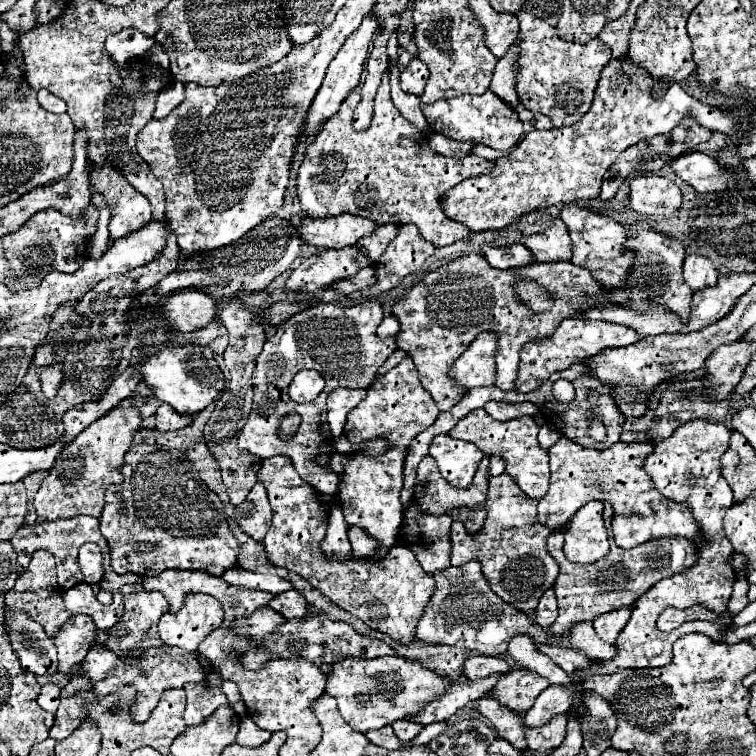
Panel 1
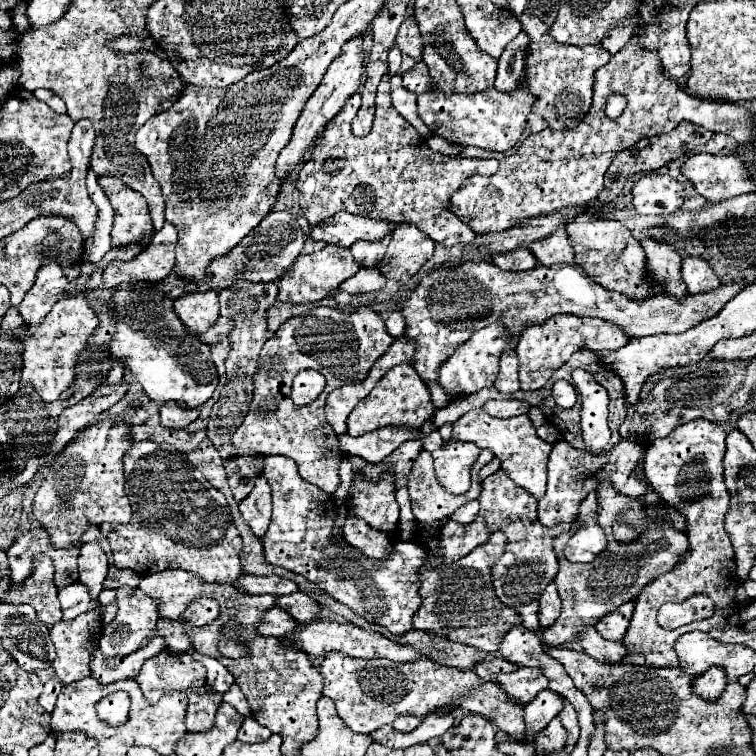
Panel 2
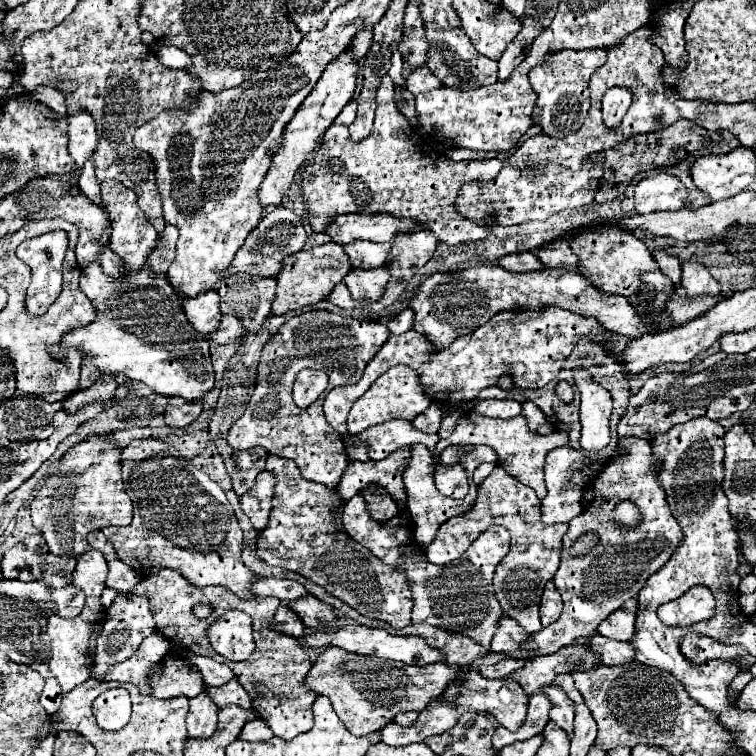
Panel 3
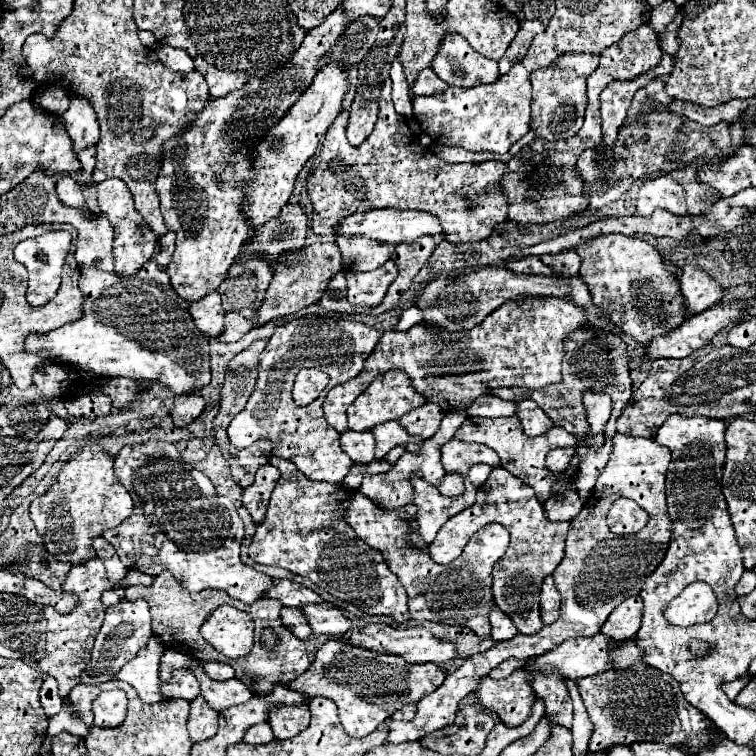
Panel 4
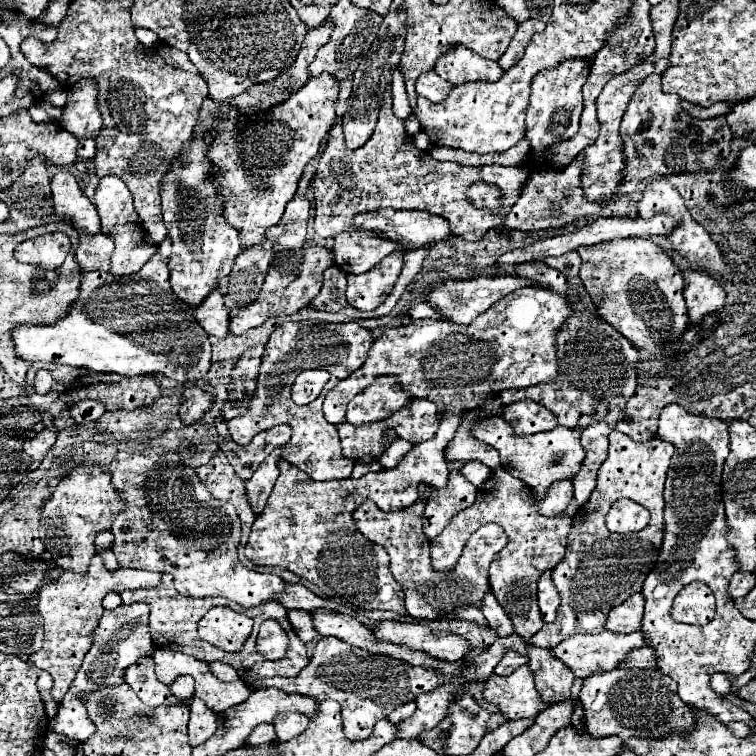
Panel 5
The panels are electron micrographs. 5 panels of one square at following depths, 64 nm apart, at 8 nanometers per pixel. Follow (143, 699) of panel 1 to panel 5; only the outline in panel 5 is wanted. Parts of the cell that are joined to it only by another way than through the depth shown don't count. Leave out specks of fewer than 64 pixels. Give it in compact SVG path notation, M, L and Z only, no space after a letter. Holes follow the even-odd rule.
M178 676L174 680L174 684L170 684L170 692L174 692L174 696L182 698L182 700L194 698L194 678L190 678L190 676Z

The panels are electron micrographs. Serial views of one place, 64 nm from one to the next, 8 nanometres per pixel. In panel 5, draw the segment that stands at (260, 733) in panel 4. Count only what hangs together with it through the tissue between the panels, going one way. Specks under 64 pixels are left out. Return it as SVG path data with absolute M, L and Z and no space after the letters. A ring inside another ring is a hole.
M258 724L250 736L246 738L246 742L250 746L260 746L260 744L266 744L266 742L274 742L276 740L276 732L274 732L274 726L272 724Z

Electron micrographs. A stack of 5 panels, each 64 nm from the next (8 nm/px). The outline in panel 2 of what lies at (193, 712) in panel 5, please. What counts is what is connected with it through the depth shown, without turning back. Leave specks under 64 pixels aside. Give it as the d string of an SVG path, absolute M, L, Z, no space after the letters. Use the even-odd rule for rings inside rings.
M186 692L186 728L188 732L206 732L214 726L214 714L222 704L220 692Z

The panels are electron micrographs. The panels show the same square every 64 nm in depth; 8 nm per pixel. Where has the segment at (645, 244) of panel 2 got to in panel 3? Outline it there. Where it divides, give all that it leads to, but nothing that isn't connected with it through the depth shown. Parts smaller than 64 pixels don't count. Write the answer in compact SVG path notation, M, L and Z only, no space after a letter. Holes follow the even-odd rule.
M658 246L650 248L650 252L654 254L654 260L658 262L658 268L662 270L662 274L666 274L668 278L672 278L674 286L678 288L680 286L680 260L676 256L672 256L672 254L666 254Z

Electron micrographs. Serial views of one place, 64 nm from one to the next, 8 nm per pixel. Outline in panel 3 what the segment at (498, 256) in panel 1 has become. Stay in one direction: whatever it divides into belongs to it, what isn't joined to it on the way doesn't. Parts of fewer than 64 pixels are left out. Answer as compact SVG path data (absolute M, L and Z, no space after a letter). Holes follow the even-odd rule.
M518 252L510 254L506 258L498 260L498 266L510 272L530 272L530 270L542 270L542 262L532 254L532 252Z

